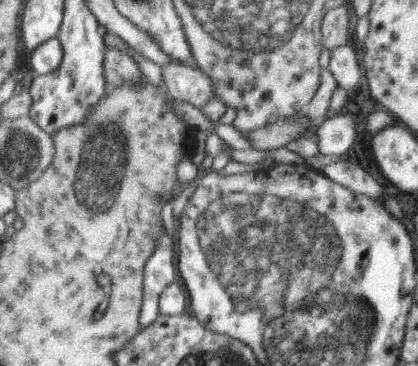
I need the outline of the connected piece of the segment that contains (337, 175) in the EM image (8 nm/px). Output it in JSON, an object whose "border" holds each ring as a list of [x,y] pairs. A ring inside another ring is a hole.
{"border":[[[341,158],[338,162],[327,164],[323,172],[327,177],[348,187],[351,191],[383,202],[382,197],[386,189],[381,187],[379,181],[375,177],[371,177],[363,167],[353,165],[349,161],[345,161],[345,158]]]}

